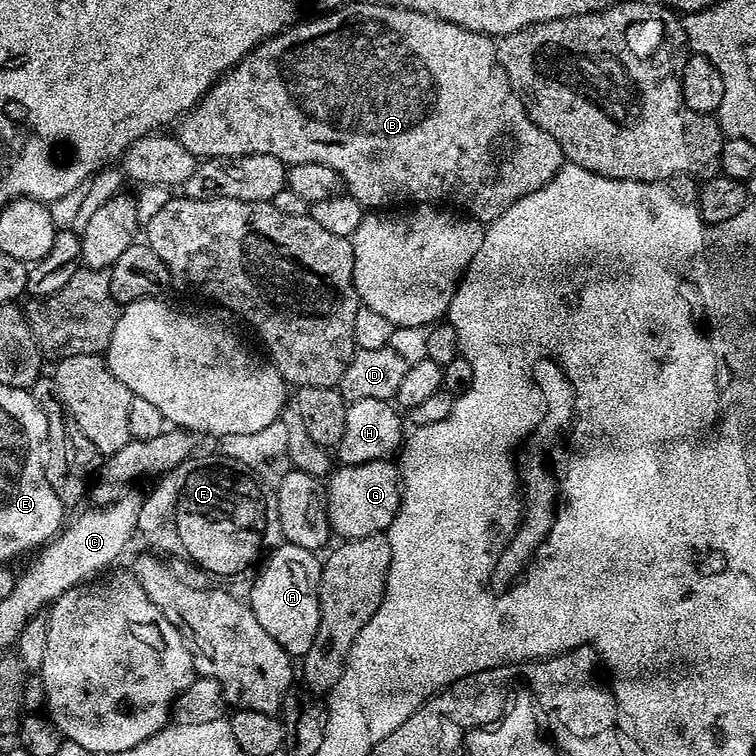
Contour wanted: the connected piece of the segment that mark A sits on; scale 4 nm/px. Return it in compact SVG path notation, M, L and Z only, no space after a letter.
M281 543L279 548L271 549L270 555L263 561L264 569L256 576L256 581L252 584L252 600L250 607L254 618L258 618L262 630L282 646L289 656L293 658L303 658L314 646L314 634L318 634L318 622L320 621L320 570L321 561L317 553L310 549L303 549L287 543Z

